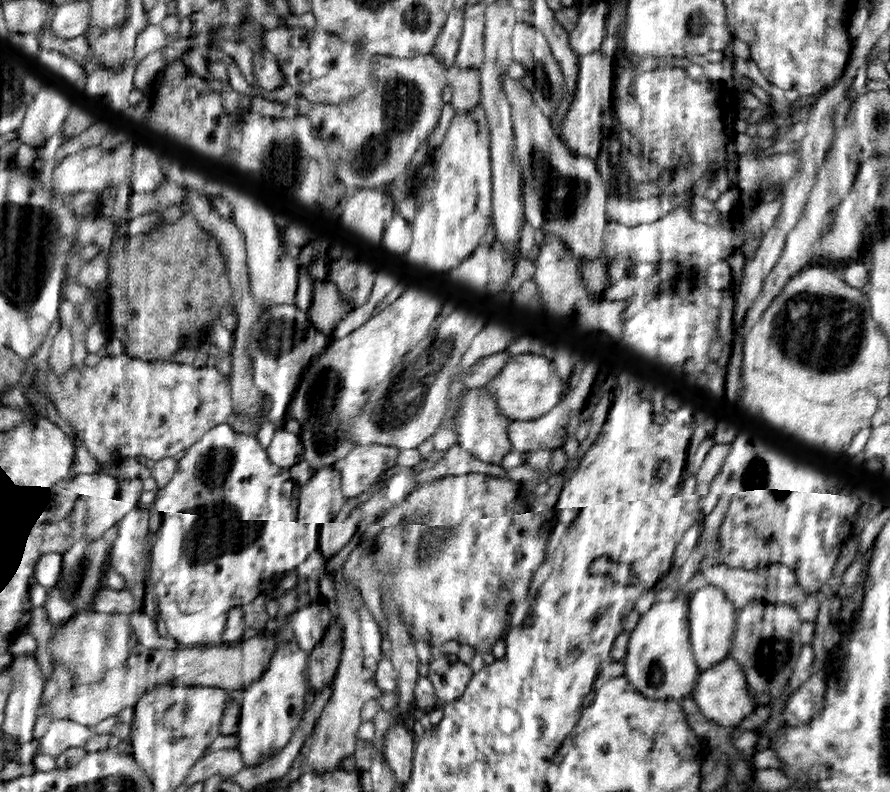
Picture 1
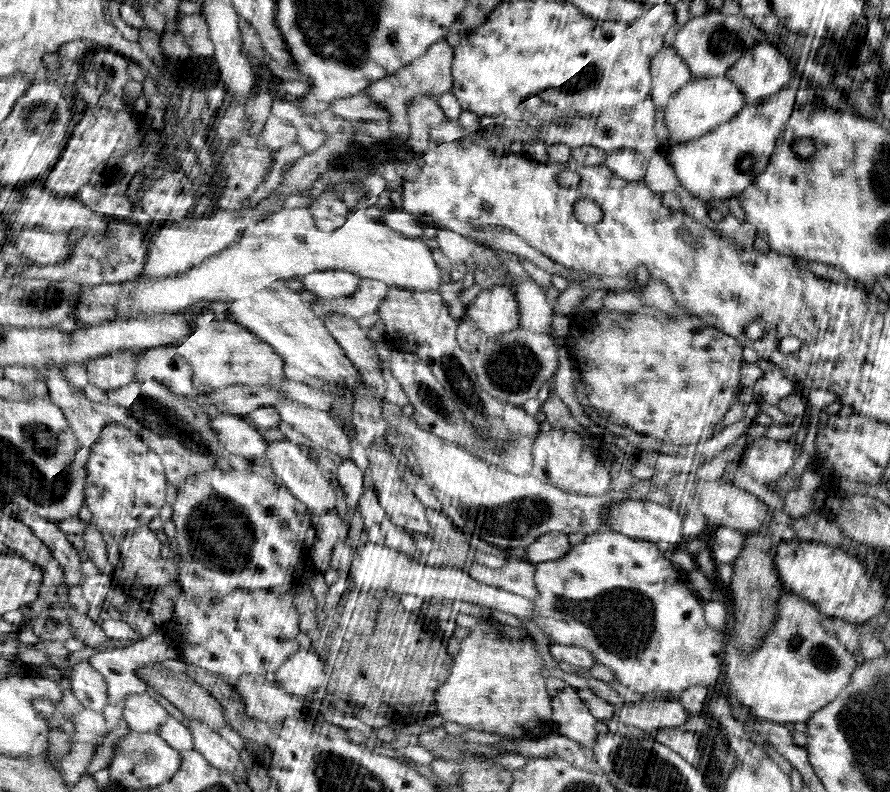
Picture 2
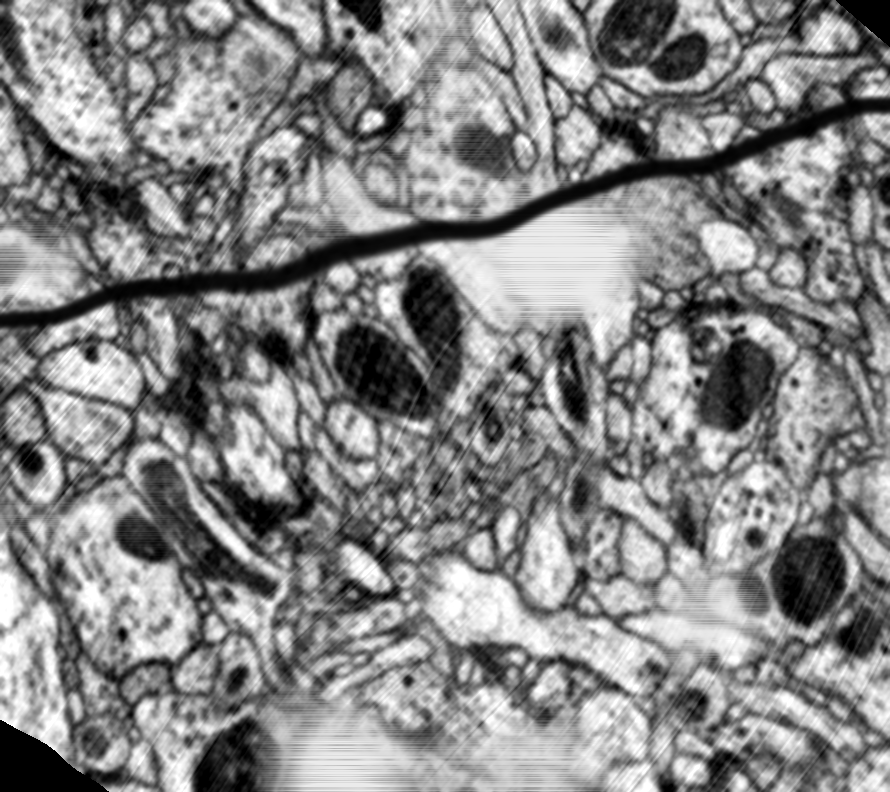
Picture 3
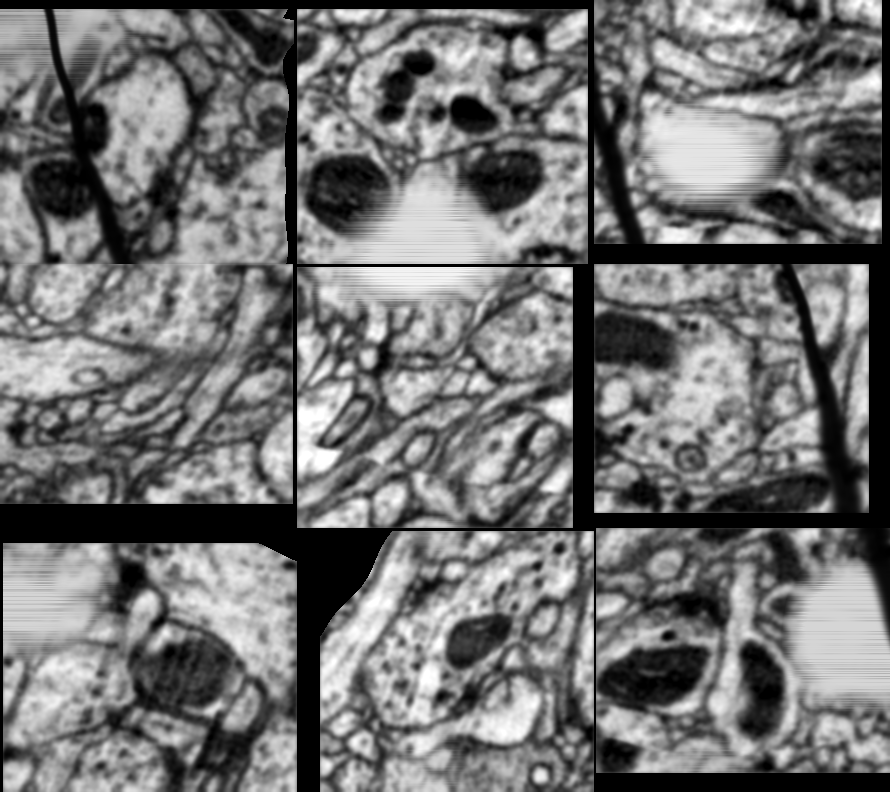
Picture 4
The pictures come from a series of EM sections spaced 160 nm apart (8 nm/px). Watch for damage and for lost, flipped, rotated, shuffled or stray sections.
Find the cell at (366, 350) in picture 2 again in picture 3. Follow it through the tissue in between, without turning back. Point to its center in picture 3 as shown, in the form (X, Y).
(506, 524)

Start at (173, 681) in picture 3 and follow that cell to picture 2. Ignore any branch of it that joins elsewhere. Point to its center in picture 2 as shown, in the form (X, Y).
(433, 74)

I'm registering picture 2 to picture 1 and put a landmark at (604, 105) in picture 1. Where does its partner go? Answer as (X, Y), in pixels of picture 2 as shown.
(100, 214)

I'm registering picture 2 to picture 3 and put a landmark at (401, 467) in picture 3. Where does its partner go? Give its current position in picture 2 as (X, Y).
(456, 299)

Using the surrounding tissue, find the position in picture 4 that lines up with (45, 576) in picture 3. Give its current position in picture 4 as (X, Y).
(167, 201)

